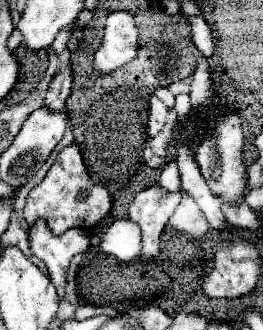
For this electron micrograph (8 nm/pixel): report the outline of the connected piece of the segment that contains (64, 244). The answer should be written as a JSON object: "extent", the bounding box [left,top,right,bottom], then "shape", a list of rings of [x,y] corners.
{"extent":[29,220,89,294],"shape":[[[37,220],[29,228],[29,248],[41,258],[51,274],[51,282],[57,288],[57,294],[65,292],[65,272],[71,258],[89,248],[89,238],[81,230],[69,230],[63,236],[53,236],[45,220]]]}

